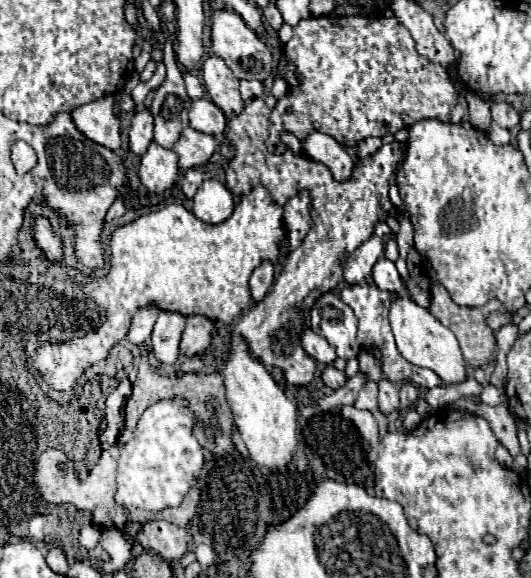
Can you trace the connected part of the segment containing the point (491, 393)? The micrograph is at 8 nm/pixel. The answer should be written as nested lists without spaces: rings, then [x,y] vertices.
[[[486,384],[484,390],[482,390],[482,394],[480,394],[480,400],[486,402],[486,404],[490,404],[490,406],[498,406],[498,404],[506,402],[506,394],[504,394],[502,388]]]

